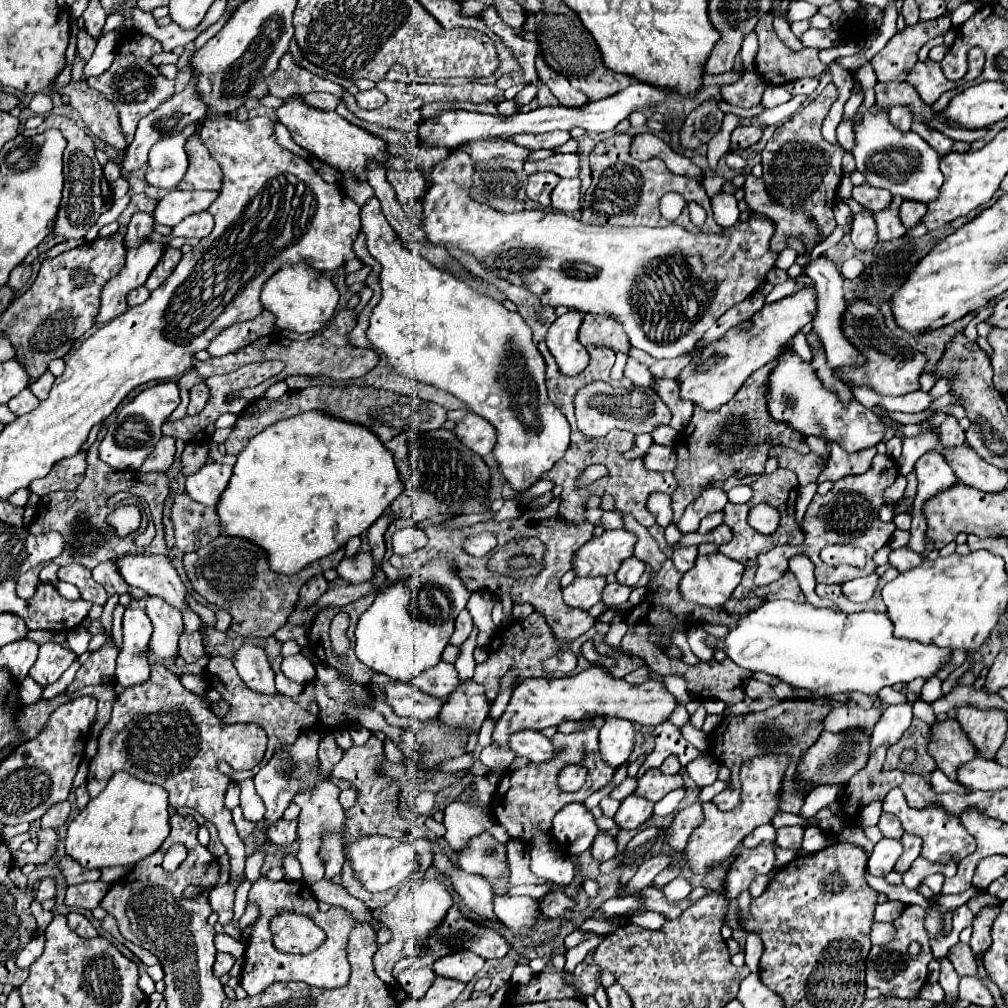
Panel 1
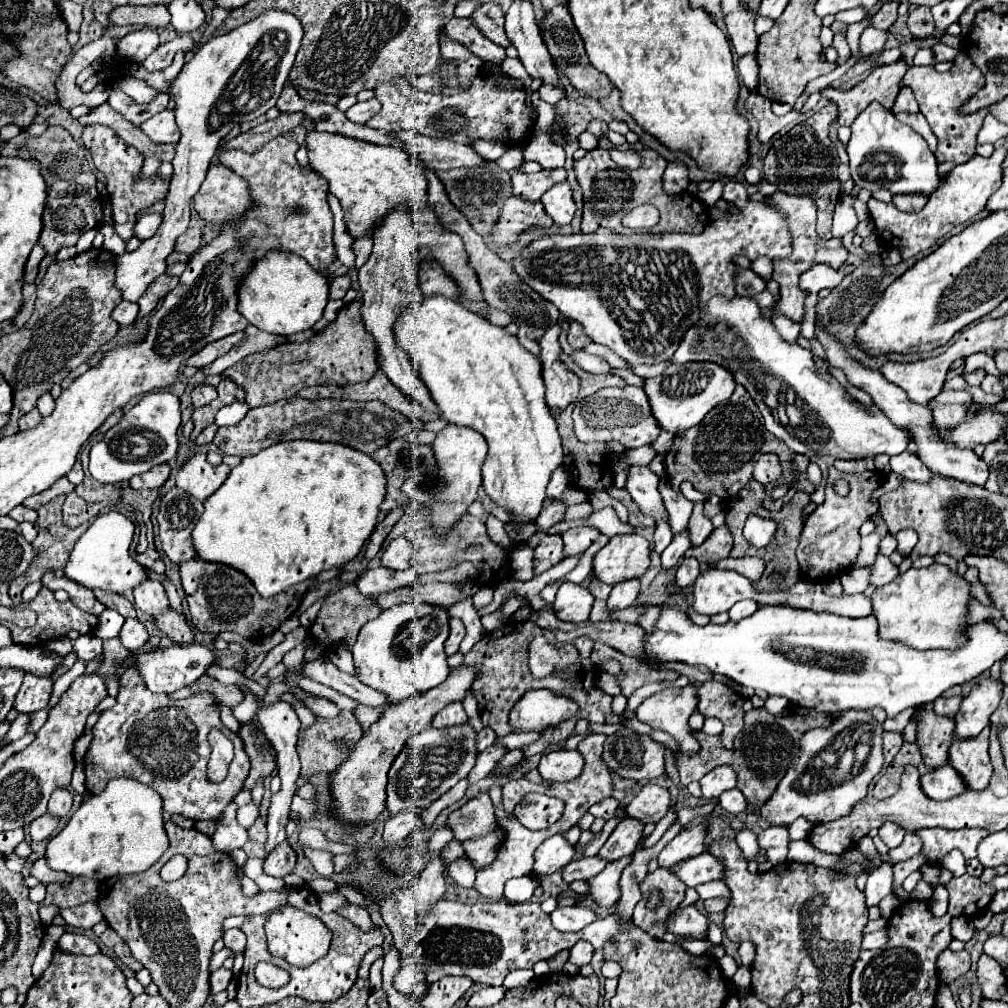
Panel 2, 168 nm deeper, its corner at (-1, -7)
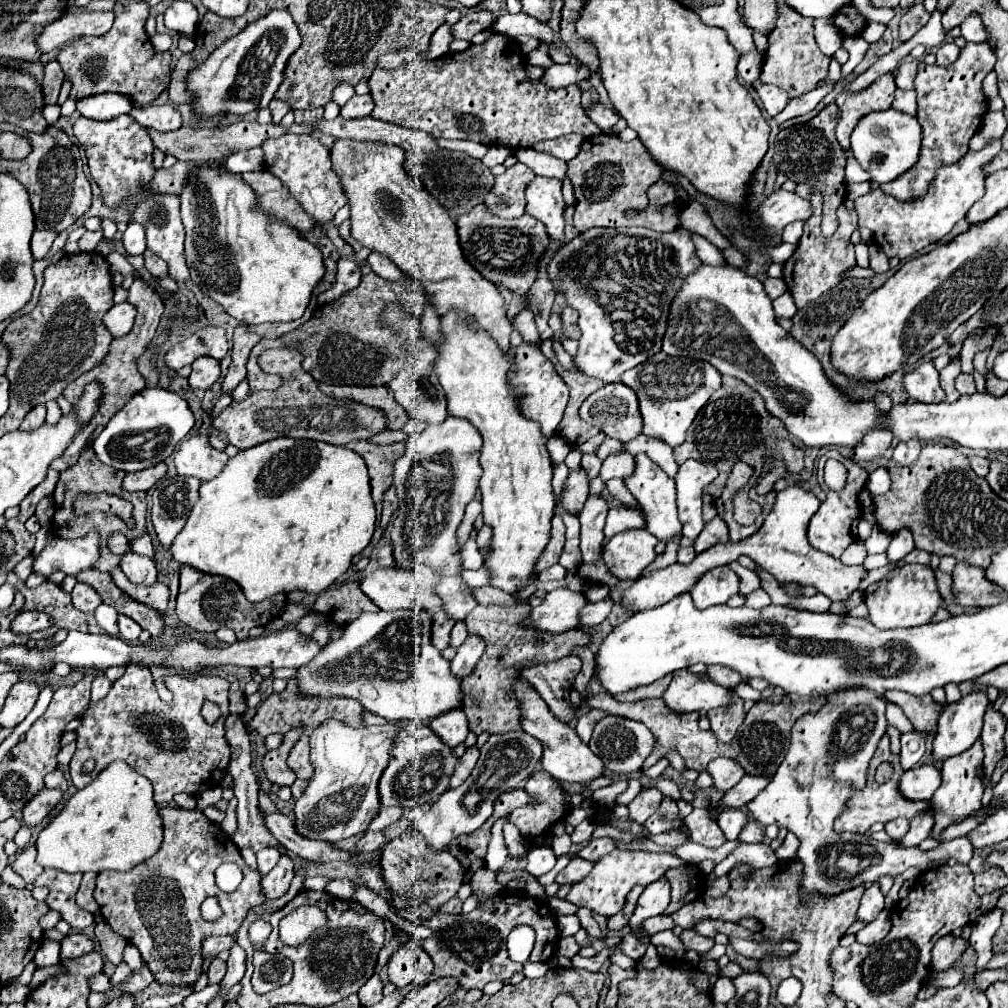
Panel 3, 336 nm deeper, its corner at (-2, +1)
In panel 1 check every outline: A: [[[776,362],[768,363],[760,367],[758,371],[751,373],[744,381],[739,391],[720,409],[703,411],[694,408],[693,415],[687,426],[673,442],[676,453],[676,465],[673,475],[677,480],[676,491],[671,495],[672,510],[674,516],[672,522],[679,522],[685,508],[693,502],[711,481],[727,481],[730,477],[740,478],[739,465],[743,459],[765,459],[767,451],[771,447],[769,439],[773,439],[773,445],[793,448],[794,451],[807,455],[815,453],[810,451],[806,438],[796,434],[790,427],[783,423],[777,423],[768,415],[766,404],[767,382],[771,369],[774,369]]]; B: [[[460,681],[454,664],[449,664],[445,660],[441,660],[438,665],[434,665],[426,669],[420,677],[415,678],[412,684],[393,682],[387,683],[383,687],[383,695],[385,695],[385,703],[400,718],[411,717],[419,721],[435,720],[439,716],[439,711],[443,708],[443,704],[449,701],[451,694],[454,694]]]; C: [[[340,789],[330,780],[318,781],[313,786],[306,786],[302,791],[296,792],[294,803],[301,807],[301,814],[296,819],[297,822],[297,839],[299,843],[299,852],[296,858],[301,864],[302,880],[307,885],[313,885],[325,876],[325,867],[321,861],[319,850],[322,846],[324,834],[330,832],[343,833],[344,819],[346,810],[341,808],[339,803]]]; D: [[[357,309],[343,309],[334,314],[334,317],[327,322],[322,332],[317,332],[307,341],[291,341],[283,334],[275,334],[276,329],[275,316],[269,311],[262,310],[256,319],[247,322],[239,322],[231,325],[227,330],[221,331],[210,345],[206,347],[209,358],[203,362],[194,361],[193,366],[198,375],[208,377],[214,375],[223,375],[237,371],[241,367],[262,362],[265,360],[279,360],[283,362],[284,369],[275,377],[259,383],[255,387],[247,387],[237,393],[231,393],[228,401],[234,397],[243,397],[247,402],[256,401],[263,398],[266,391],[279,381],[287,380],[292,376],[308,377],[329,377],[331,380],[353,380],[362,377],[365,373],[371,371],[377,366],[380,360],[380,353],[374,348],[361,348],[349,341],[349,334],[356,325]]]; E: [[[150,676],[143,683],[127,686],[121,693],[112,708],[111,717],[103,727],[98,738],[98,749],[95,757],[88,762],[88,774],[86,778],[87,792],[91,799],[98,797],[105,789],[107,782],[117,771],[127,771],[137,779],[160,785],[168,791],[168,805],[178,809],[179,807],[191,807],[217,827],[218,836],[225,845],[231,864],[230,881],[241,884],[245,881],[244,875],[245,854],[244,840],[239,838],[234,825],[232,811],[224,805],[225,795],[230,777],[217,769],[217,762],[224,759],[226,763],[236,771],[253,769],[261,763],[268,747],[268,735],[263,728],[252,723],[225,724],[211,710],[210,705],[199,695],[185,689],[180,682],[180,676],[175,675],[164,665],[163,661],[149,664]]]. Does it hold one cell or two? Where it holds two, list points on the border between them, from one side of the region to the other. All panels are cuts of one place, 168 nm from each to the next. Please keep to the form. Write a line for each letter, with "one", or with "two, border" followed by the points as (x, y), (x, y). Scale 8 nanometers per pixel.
A: one
B: two, border (411, 684), (431, 697), (438, 698), (443, 703)
C: one
D: two, border (273, 332), (256, 338), (235, 351), (209, 357)
E: one

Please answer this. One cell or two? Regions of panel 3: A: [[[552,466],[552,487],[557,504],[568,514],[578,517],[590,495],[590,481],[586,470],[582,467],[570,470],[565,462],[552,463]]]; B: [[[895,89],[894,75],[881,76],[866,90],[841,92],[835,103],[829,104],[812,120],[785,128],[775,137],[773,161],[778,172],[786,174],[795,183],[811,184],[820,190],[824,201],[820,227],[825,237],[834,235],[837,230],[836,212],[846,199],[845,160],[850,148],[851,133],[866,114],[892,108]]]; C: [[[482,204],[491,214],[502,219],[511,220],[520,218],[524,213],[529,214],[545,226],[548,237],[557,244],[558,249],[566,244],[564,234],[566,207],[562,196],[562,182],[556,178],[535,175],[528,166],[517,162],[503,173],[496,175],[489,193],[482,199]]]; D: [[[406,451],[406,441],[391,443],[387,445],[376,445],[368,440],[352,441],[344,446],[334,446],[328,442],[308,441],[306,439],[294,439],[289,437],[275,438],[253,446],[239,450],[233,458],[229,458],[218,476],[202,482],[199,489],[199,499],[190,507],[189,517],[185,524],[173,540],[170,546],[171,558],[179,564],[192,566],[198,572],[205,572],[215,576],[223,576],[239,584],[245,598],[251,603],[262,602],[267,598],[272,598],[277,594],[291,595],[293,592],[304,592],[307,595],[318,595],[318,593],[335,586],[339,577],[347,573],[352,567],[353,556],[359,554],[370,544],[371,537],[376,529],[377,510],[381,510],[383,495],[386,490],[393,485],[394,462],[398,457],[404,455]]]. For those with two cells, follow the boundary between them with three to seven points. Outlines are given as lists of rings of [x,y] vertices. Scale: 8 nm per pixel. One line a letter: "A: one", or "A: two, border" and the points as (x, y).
A: two, border (569, 469), (563, 489), (557, 500)
B: two, border (835, 102), (839, 111), (839, 119), (834, 130), (834, 136), (840, 148), (846, 154)
C: two, border (535, 175), (524, 187), (525, 212)
D: two, border (343, 446), (352, 449), (366, 465), (370, 497), (375, 505)

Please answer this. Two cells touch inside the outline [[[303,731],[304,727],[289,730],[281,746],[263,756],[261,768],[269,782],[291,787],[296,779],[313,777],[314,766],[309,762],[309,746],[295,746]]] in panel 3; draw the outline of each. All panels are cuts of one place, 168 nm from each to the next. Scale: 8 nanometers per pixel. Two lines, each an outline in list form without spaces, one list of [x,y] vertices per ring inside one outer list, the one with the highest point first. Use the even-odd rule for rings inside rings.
[[[297,727],[286,732],[283,743],[276,750],[268,751],[261,760],[261,768],[269,782],[279,786],[291,787],[295,783],[296,774],[287,765],[288,756],[301,738],[304,727]]]
[[[294,746],[288,756],[287,765],[296,774],[296,779],[311,779],[314,766],[309,762],[309,746]]]

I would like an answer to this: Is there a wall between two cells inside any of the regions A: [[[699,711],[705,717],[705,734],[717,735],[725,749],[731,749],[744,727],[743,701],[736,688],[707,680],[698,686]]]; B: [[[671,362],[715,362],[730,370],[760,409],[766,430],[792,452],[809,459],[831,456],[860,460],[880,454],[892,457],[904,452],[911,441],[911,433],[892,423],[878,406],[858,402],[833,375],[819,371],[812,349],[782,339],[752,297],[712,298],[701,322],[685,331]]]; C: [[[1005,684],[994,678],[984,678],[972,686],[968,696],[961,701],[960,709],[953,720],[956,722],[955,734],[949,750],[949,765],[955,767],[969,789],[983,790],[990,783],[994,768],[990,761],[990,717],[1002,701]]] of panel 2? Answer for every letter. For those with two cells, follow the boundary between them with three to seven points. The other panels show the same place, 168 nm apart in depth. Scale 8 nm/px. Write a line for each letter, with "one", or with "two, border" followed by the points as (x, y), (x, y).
A: two, border (705, 717), (713, 716), (721, 722), (722, 728), (719, 736)
B: one
C: two, border (988, 727), (982, 729), (975, 736), (954, 740)

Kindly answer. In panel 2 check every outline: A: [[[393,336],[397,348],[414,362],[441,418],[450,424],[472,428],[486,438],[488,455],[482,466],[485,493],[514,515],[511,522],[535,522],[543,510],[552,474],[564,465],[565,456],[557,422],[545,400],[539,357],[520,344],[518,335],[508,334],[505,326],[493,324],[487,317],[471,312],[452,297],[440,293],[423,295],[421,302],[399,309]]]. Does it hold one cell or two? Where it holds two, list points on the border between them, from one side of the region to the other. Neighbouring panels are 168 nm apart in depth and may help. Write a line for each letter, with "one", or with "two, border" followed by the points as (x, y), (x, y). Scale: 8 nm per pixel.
A: one

